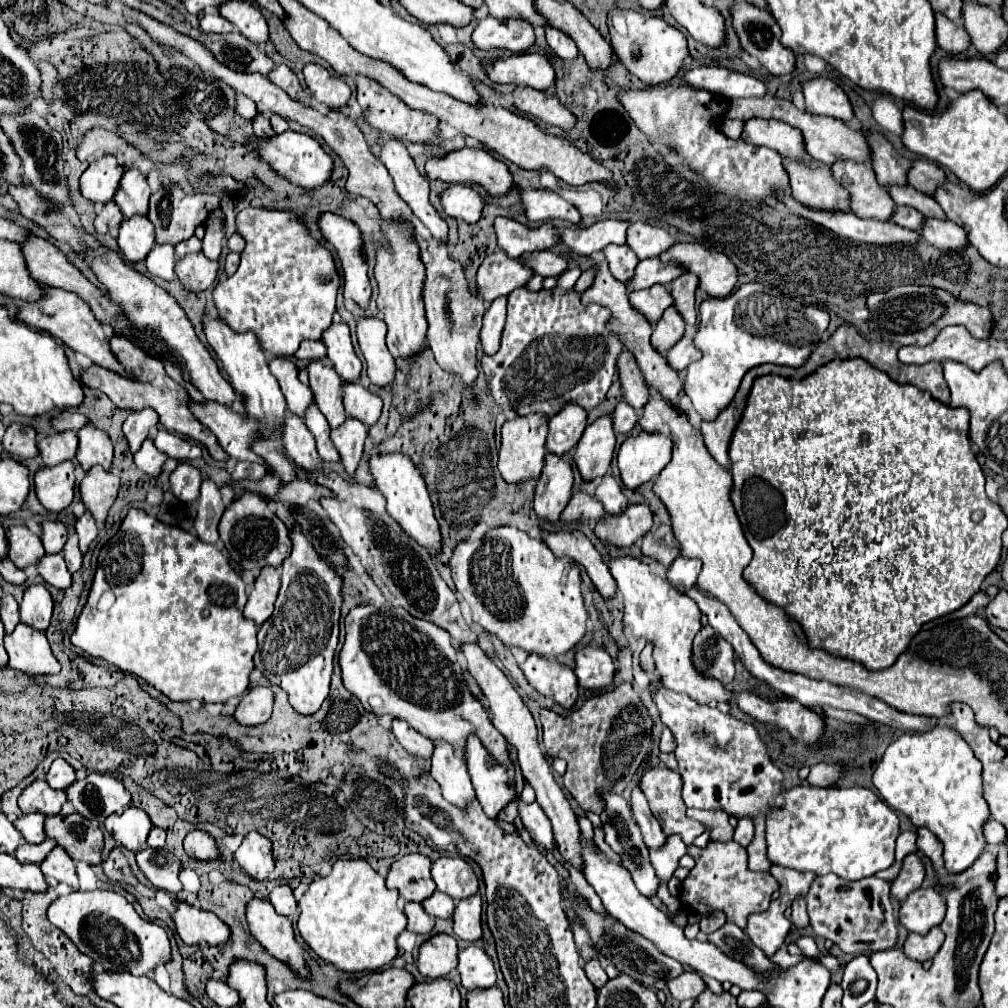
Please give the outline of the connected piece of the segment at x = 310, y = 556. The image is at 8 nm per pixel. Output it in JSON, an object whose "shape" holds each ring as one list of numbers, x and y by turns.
{"shape":[[293,506,287,510,293,520,289,530,293,550,281,566,281,590,273,616,259,628,255,668,259,668,269,682,281,686,289,694,289,702,299,714,311,716,329,696,333,656,339,642,343,578,309,542,305,530,299,524,299,510]]}

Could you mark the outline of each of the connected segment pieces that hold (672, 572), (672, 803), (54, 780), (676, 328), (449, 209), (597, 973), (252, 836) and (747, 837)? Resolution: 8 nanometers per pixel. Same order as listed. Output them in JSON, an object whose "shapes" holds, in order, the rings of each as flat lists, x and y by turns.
{"shapes":[[[677,556,667,570,667,580,673,588,677,588,677,592,687,594,685,588,693,588,699,572,701,572,701,562,697,558,689,560,689,558]],[[655,766,641,778,643,794,653,816,661,822,667,836,679,834,689,846,705,830,703,824,685,816,685,802,681,800,681,774,667,766]],[[57,758,53,764,51,764,51,768,49,768,49,772,47,772,47,784,51,786,51,788,59,788,59,790,65,790,69,784,73,784,73,780,75,780,75,770,63,760,63,758]],[[673,306,667,308,661,320,653,326,653,336,651,336,653,348,657,348,657,352,667,352,669,348,673,348,673,344,677,344,677,340,683,338,683,332,685,332,683,318,677,314]],[[451,184,441,194,441,206,447,216,475,224,481,216,483,198,469,184]],[[593,958,593,960,589,960,589,962,585,964,585,974,587,974,587,978,591,980,591,984,593,984,595,988,605,986,605,982,609,980,607,974,605,974,605,970,599,966,599,960,597,960,597,958]],[[249,832,233,854,233,858,253,880,265,880,275,868,271,840,261,836,259,832]],[[743,816,743,818,739,818,739,822,737,822,733,840,739,842,741,846,749,846,751,838,753,838,753,820,751,820,749,816]]]}

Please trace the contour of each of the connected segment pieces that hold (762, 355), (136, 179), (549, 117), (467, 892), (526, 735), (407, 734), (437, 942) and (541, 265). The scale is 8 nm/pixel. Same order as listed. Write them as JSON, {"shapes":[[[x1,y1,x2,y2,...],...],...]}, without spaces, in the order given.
{"shapes":[[[759,282,741,284,727,298,709,298,699,306,699,328,693,338,693,344,695,348,701,350,703,358,689,364,685,372,685,394,691,398,695,410,701,414,703,420,715,420,719,410,725,408,735,396,739,382,749,368,767,362,779,366,793,366,793,368,801,366,809,358,811,350,817,346,823,332,827,330,827,324,829,324,829,314,825,310,815,306,803,306,783,296,779,290]],[[127,170,121,178,119,190,115,194,115,204,119,206,125,218,129,216,147,216,149,212,149,186,145,176,139,170]],[[517,86,513,92,513,104,523,114,539,118,545,124,559,126,563,130,571,130,577,126,577,116,573,116,561,102,555,92,537,92,533,88]],[[443,856,435,860,431,876,437,884,437,890,449,894,455,900,469,898,479,890,479,880,463,857]],[[465,644,461,648,461,652,467,658,467,670,471,672,471,676,477,680,483,696,489,702,489,710,491,710,491,718,493,718,493,726,505,736,505,740,515,746,517,750,517,760,521,766,521,774,523,778,533,786,535,796,537,796,537,804,543,808,543,812,547,814,547,818,553,824,553,834,555,834,555,842,557,848,563,856,565,862,569,862,573,868,581,870,581,832,579,832,579,824,577,824,577,816,569,804,569,800,565,798,563,790,557,786,551,766,543,754,543,750,537,744,537,728,533,722,531,712,527,710,527,706,523,704,521,696,515,692,513,684,509,682,509,678,493,664,493,660,477,646,477,644]],[[393,720,393,734,399,740,399,744,413,756,419,756,419,758,433,756,433,742,423,734,419,734,417,730,413,730,403,720]],[[435,934,419,950,419,972,429,978,447,976,457,968,457,942,453,936]],[[541,250,541,252,531,252,525,258,521,258,523,264,529,264,529,268,533,268,535,274,541,276,559,276,565,272,567,268,567,260,559,254,553,254,549,250]]]}

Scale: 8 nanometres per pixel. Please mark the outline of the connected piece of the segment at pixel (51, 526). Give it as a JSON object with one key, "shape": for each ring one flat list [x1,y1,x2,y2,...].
{"shape":[[43,522,43,548,47,554,59,554,67,540,67,528,63,522]]}

